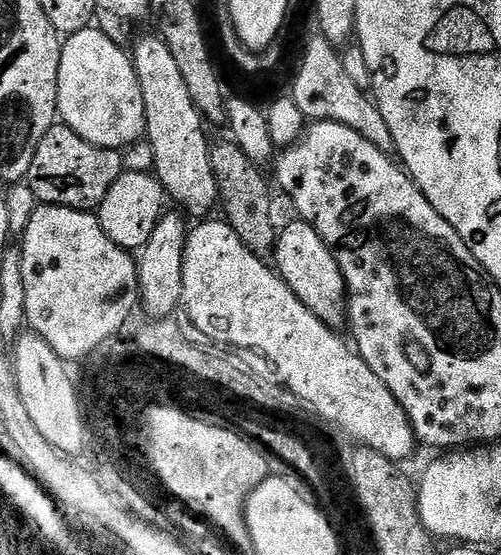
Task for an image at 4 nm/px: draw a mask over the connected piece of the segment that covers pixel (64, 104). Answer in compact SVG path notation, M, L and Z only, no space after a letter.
M92 25L63 40L56 106L63 123L96 147L125 149L146 131L142 89L129 52Z

